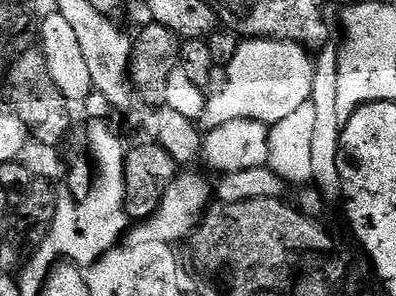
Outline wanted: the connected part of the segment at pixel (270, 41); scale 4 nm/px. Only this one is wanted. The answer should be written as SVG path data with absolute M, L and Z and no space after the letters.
M250 38L242 41L233 59L224 67L225 83L218 88L217 94L208 95L200 125L205 125L204 129L211 131L223 124L231 124L231 120L255 120L272 124L286 119L291 112L312 99L314 59L311 54L309 58L309 54L306 47L297 42L284 42L281 38Z

